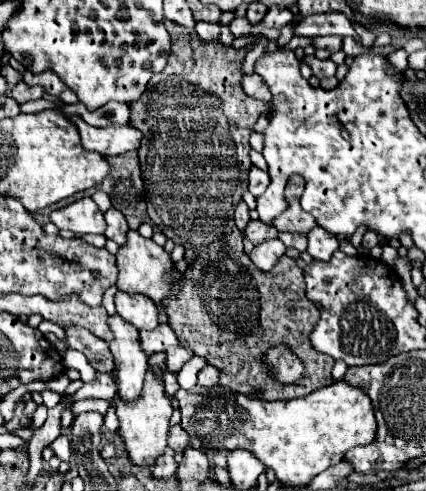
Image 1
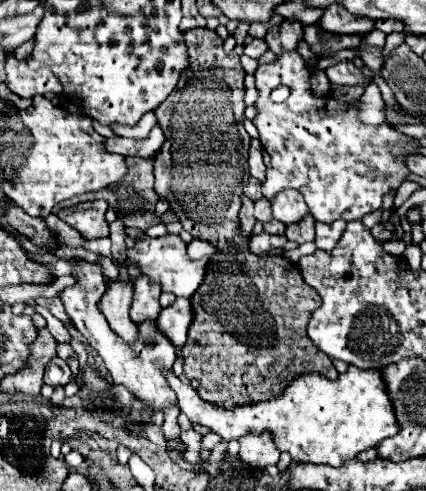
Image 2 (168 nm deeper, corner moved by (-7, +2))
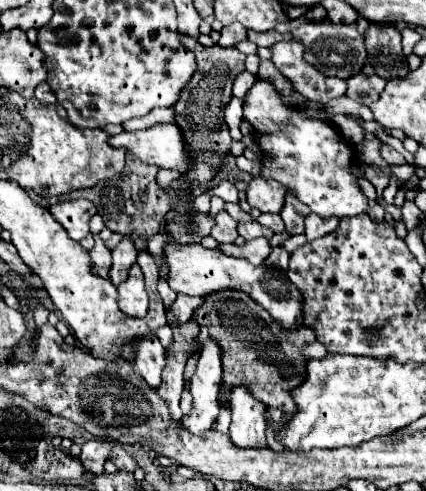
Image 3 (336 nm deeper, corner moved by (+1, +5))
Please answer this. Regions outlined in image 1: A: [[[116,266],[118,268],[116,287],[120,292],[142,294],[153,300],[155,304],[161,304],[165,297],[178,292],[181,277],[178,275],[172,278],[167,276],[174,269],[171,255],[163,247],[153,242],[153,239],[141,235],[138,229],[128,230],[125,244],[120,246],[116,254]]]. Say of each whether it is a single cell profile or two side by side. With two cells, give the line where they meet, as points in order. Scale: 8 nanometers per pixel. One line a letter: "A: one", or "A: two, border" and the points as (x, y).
A: one

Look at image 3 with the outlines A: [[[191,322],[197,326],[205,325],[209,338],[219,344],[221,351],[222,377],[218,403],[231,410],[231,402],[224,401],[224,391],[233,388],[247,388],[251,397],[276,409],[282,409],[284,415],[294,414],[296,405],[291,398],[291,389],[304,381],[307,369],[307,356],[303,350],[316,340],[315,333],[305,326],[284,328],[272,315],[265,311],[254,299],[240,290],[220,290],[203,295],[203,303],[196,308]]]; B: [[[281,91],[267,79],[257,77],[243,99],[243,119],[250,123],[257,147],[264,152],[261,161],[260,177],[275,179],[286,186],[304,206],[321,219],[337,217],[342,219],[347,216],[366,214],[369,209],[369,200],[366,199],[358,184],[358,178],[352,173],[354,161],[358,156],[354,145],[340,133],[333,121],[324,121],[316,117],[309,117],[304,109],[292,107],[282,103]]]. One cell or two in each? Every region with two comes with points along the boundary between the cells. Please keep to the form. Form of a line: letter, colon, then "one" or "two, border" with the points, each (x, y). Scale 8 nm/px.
A: one
B: one

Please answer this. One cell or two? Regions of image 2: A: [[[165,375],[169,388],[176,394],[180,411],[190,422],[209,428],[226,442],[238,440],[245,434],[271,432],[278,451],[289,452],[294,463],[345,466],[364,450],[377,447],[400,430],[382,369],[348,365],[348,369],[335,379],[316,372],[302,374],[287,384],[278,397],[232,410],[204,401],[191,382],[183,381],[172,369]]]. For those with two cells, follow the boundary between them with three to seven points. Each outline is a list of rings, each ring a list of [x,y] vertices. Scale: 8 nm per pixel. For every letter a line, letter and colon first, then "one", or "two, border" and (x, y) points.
A: one

